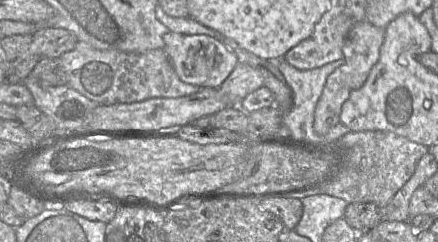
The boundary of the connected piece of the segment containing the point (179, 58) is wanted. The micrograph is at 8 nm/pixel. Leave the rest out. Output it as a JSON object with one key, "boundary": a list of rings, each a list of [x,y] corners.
{"boundary":[[[169,31],[163,36],[163,50],[177,76],[200,88],[219,88],[238,63],[237,56],[219,40],[204,34],[186,35]]]}

